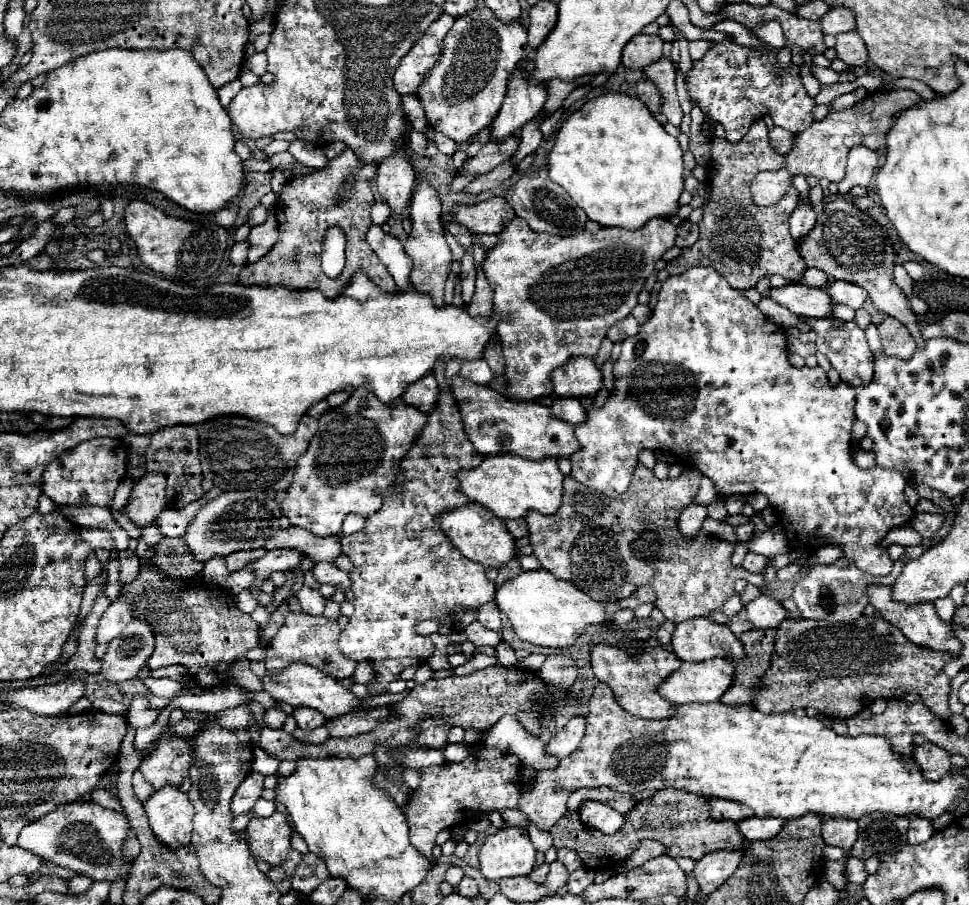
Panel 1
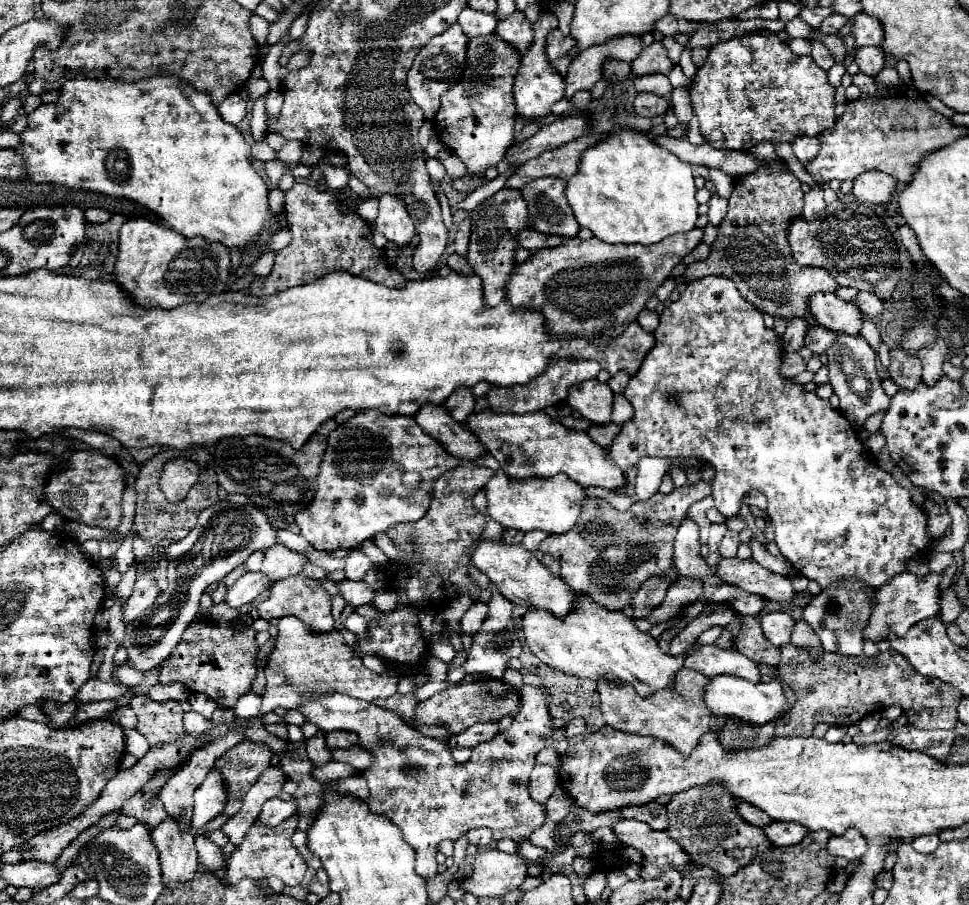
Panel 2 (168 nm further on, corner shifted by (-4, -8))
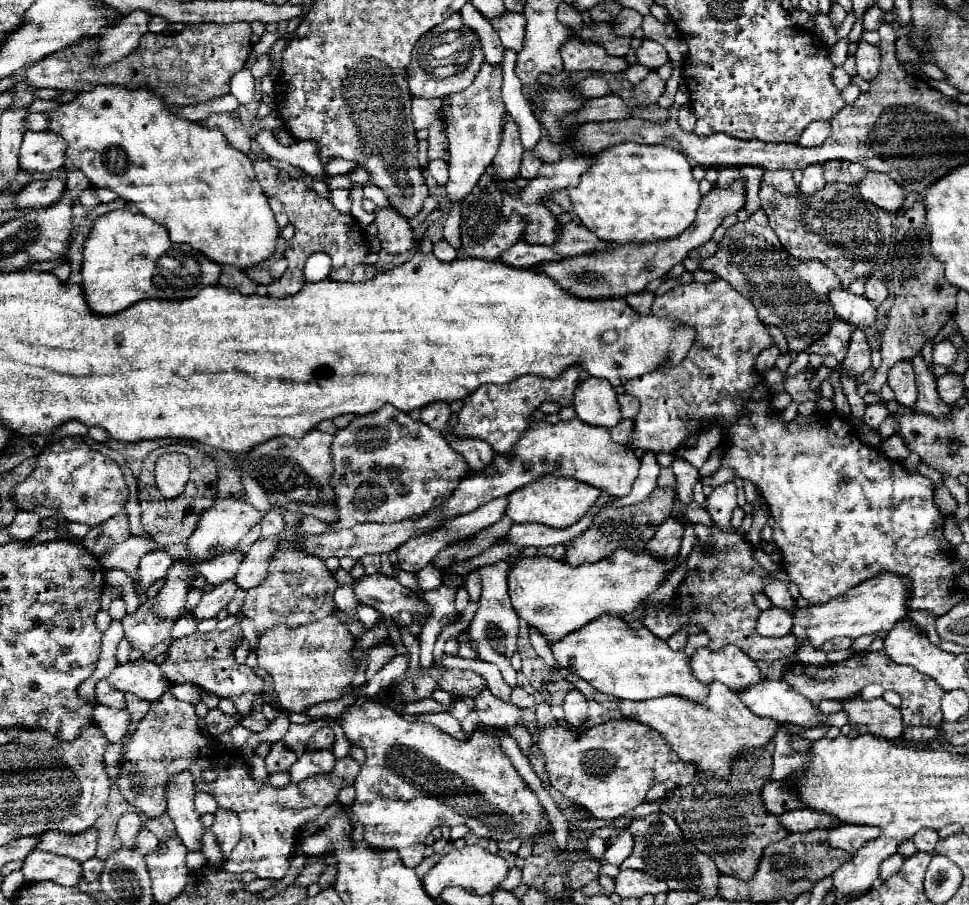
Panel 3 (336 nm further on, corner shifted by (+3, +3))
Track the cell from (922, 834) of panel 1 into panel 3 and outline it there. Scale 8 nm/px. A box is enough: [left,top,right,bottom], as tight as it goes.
[914,829,938,853]

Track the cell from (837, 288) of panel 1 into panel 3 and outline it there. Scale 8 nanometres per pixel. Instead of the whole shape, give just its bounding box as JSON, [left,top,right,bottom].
[864,277,888,305]

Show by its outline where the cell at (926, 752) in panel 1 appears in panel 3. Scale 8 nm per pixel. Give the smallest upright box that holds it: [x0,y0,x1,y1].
[842,695,904,739]

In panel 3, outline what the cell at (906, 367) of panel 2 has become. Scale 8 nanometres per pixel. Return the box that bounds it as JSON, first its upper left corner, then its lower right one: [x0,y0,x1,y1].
[888,361,918,407]

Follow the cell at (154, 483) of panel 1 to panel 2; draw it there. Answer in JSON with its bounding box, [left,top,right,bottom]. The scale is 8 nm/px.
[161,458,199,502]

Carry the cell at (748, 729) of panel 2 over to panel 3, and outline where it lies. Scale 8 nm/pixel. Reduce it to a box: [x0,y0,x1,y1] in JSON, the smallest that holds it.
[660,745,788,881]

